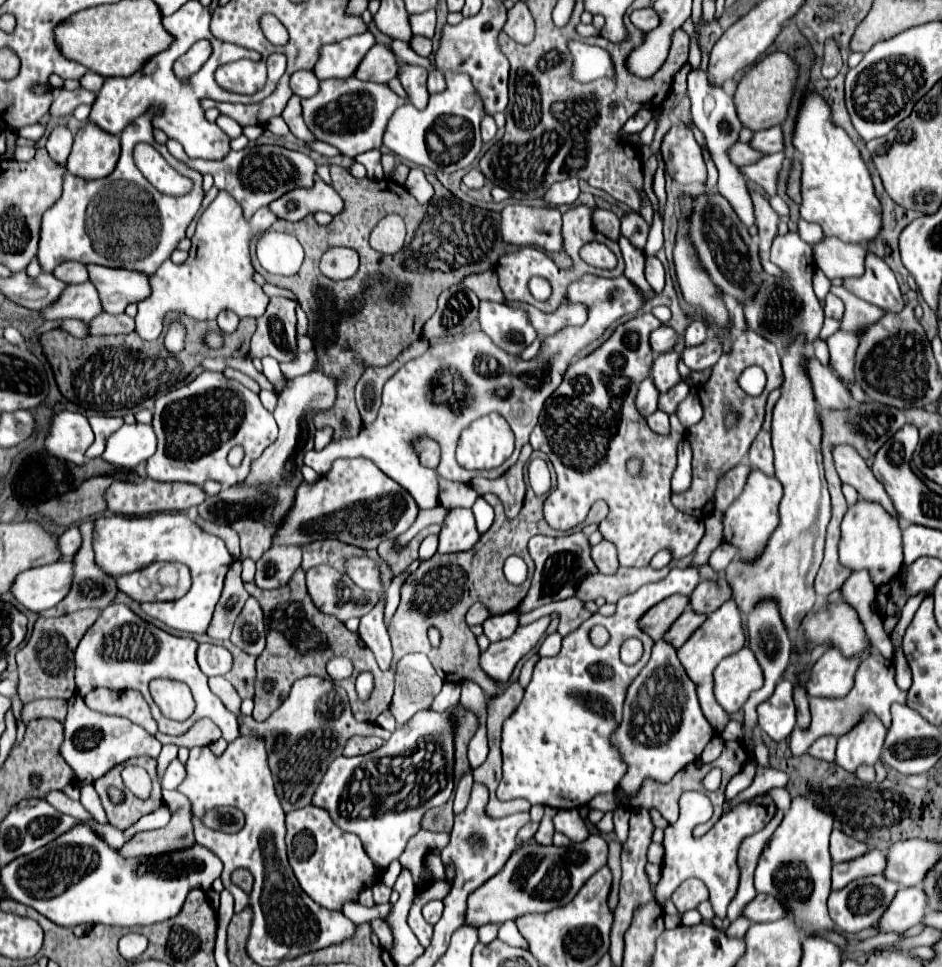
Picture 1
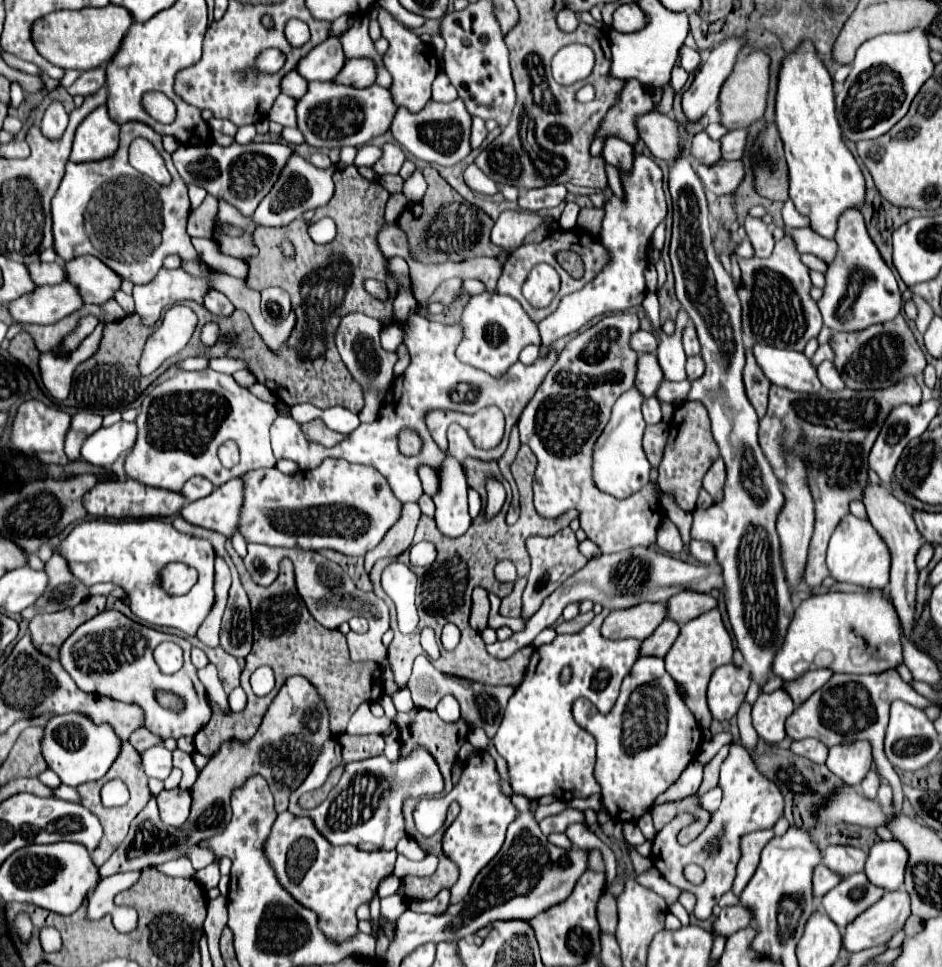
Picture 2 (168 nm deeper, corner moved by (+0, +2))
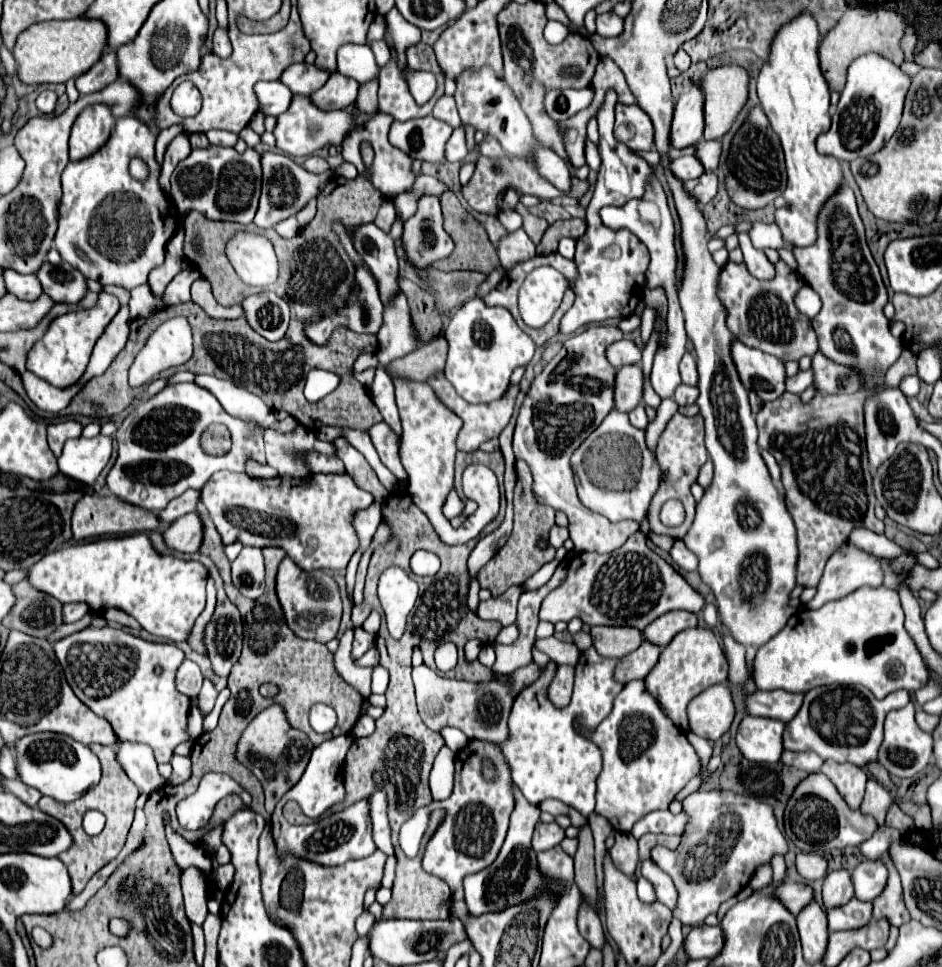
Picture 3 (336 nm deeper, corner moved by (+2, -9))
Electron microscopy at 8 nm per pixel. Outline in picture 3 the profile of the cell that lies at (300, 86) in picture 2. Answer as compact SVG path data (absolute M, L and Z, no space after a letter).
M280 80L256 84L256 96L260 100L260 112L270 116L280 116L288 110L292 102L292 92Z

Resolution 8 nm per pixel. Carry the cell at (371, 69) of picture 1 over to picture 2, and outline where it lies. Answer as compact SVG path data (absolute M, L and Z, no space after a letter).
M348 59L342 71L334 77L334 83L350 85L356 89L370 87L376 81L376 67L370 59Z

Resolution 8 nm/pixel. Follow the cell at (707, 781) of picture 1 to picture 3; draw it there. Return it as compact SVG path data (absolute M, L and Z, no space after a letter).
M702 790L686 796L682 804L684 804L684 812L692 816L692 822L688 824L688 830L682 834L682 842L678 850L656 846L652 850L652 860L672 878L674 886L678 888L678 908L674 916L686 926L696 926L702 924L708 914L716 914L722 902L736 896L748 884L756 866L770 862L774 854L786 854L788 846L778 828L772 806L762 804L760 800L752 800L748 796L740 796L728 790L712 790L712 792Z

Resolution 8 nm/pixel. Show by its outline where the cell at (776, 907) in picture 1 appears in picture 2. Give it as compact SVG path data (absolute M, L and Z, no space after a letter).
M734 905L734 907L722 909L722 913L712 923L710 931L714 931L714 935L730 937L730 935L734 935L740 929L750 927L750 923L752 923L750 911L746 907L742 907L742 905Z

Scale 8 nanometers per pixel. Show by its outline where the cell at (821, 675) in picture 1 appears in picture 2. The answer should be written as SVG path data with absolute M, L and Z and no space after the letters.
M816 669L816 671L808 671L804 673L798 681L786 681L782 685L782 689L792 697L794 705L802 705L814 691L818 691L828 679L832 677L830 669Z

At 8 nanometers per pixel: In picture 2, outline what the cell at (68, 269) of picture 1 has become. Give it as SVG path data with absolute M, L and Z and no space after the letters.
M34 261L28 267L30 267L30 277L34 277L34 283L38 285L54 285L66 279L66 273L60 261L54 261L54 263Z

